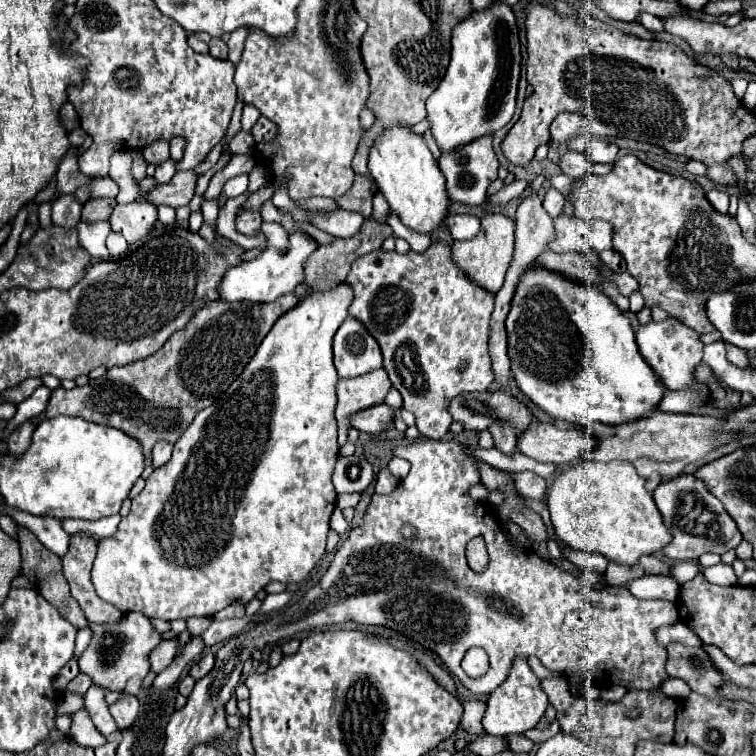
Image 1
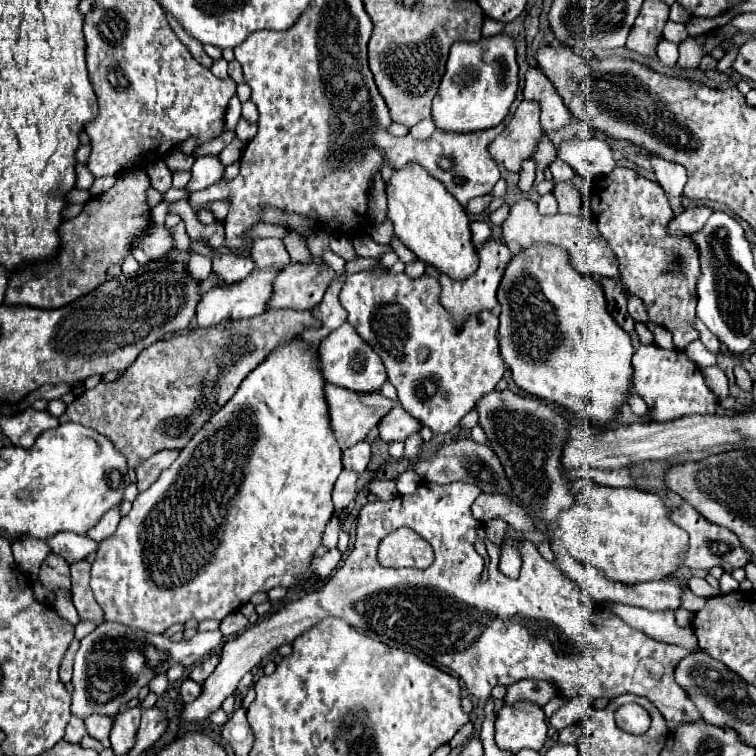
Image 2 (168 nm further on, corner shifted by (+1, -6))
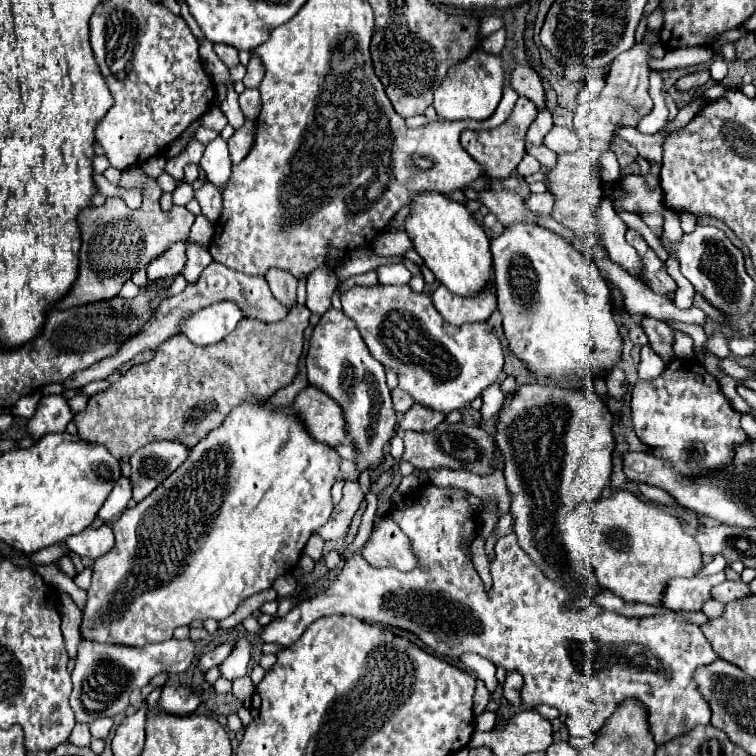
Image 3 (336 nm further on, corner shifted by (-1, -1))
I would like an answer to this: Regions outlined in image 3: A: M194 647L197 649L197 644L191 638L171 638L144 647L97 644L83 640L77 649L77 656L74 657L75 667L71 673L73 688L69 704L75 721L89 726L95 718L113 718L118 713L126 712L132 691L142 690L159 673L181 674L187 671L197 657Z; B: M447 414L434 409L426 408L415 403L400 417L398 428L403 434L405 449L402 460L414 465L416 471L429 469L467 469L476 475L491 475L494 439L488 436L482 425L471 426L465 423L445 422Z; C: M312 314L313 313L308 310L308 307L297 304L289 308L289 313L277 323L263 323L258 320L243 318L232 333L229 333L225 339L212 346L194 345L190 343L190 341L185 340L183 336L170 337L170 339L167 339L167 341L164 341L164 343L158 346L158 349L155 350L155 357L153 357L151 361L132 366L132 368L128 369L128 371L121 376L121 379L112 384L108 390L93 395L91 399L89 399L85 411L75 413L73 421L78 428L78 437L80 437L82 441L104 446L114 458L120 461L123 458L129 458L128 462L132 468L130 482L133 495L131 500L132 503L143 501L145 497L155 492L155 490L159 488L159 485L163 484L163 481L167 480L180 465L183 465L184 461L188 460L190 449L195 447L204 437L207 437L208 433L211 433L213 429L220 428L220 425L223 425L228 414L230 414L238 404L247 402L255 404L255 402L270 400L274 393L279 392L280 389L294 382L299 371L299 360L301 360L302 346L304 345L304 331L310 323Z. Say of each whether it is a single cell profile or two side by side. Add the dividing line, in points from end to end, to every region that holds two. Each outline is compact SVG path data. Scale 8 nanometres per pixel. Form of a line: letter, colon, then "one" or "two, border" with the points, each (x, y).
A: one
B: two, border (444, 422), (440, 422), (430, 430), (409, 429), (402, 432)
C: two, border (189, 449), (174, 440), (156, 440), (140, 446), (129, 458)

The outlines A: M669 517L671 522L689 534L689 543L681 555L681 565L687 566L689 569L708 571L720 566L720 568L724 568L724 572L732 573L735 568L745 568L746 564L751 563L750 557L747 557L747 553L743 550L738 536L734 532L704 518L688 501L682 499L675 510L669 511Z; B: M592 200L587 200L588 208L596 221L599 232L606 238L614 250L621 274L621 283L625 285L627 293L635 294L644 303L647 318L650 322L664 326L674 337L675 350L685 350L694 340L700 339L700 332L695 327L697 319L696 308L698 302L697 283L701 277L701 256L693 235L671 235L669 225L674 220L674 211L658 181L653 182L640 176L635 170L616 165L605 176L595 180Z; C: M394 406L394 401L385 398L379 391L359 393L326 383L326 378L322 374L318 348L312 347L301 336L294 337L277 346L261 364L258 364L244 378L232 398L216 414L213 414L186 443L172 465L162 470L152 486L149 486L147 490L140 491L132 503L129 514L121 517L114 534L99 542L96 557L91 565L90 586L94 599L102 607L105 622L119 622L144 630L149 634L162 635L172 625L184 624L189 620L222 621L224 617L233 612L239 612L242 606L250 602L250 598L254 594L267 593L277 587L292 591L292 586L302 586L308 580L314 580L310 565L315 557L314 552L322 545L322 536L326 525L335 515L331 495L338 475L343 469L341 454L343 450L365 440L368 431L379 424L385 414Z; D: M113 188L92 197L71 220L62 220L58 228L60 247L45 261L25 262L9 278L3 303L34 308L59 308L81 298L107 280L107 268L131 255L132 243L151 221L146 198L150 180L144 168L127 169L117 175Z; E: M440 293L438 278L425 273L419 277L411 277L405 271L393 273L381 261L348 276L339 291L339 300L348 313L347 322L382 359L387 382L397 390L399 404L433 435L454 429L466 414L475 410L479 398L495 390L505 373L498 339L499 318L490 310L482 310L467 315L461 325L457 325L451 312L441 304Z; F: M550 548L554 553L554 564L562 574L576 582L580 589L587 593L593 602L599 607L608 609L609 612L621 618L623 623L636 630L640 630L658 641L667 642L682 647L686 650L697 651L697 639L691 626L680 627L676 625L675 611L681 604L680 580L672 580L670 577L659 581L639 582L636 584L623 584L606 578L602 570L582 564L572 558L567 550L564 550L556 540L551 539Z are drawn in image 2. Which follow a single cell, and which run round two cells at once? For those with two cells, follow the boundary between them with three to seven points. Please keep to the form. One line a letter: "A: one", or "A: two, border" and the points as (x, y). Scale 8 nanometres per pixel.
A: one
B: one
C: two, border (327, 383), (324, 387), (324, 392), (331, 429), (337, 444), (342, 450)
D: one
E: one
F: two, border (596, 602), (598, 600), (608, 600), (639, 606), (649, 610), (675, 610)

